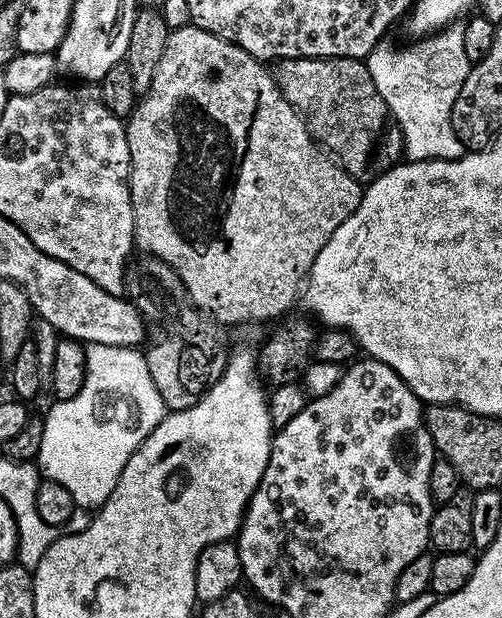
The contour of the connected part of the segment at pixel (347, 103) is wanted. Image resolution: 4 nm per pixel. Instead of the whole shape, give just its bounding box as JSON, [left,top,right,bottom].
[272,56,402,180]

